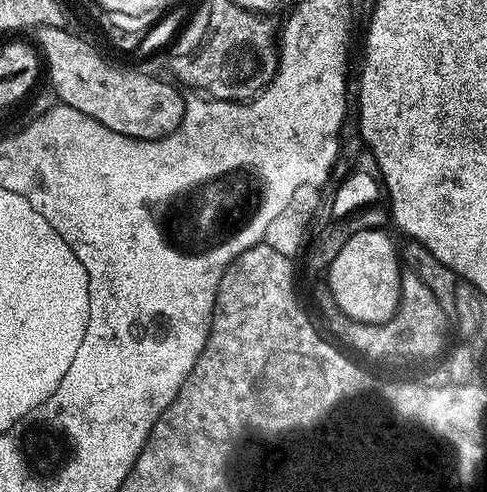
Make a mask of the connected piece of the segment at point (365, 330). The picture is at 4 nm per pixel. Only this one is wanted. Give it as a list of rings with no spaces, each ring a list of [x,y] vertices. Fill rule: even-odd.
[[[403,274],[400,278],[400,303],[397,305],[396,314],[383,325],[367,325],[366,322],[351,320],[327,294],[322,295],[321,314],[325,320],[324,329],[338,343],[343,342],[346,349],[355,350],[371,360],[379,360],[393,356],[429,358],[435,355],[441,346],[441,328],[447,312],[435,299],[435,294],[427,284],[410,280],[408,275]]]

